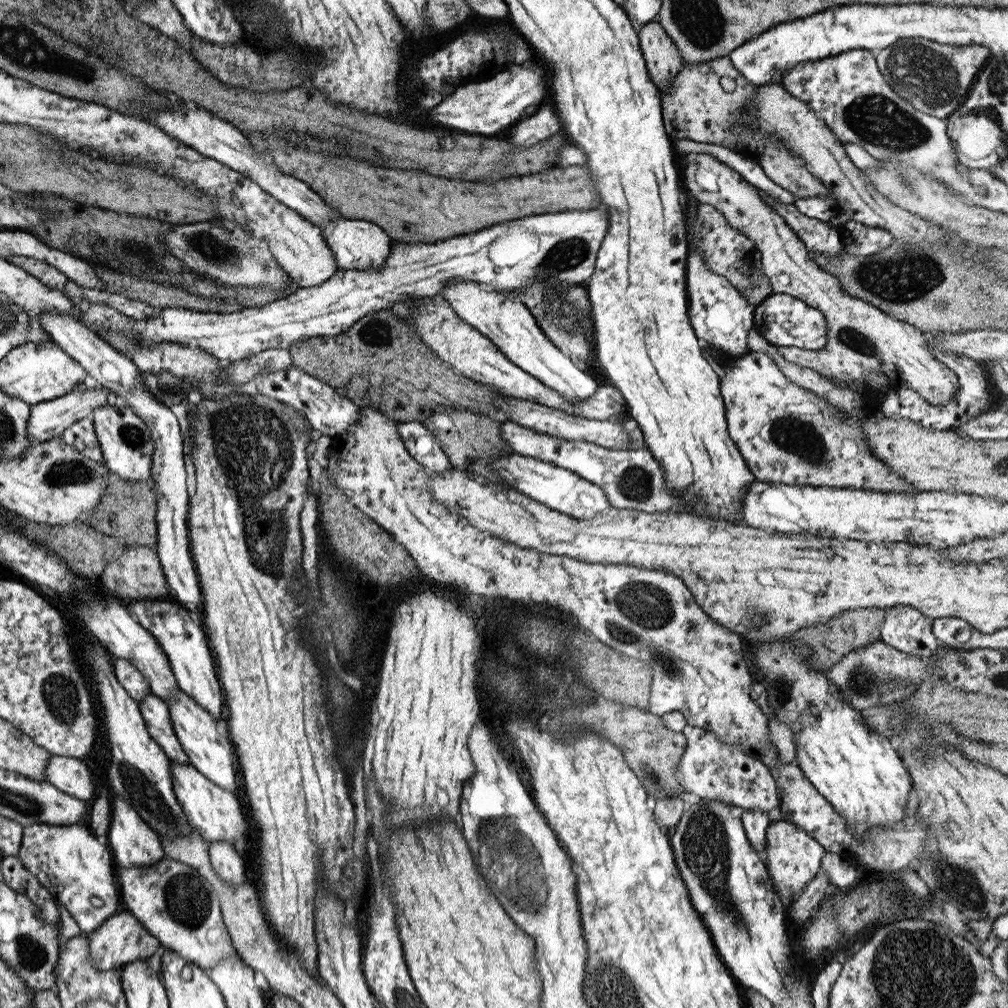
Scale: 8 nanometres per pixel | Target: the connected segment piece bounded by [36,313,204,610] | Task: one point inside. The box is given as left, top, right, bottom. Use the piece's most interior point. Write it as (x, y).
(112, 369)

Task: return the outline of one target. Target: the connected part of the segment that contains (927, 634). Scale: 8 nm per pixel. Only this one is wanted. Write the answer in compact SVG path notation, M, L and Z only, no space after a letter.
M896 605L887 610L881 641L920 658L931 656L940 644L933 633L933 619L910 605Z

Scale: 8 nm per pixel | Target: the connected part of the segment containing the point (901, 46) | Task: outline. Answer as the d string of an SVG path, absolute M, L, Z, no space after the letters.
M906 37L874 55L880 74L916 111L946 119L964 104L976 76L992 54L979 44L938 44L923 38Z

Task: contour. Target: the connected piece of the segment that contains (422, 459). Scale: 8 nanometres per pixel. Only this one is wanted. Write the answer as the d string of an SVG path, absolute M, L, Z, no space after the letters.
M399 422L397 429L409 455L424 466L429 474L443 473L455 468L432 430L423 423Z

